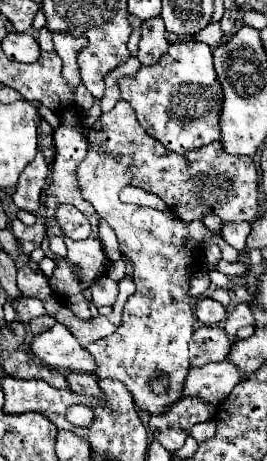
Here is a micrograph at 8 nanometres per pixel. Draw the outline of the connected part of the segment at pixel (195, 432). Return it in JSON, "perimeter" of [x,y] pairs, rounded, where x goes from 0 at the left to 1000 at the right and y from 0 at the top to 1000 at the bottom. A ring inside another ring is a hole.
{"perimeter":[[[779,911],[779,915],[757,915],[757,920],[734,920],[734,924],[719,928],[712,941],[719,941],[742,959],[779,954],[779,950],[794,950],[794,946],[809,941],[809,920],[801,920],[801,911]]]}

